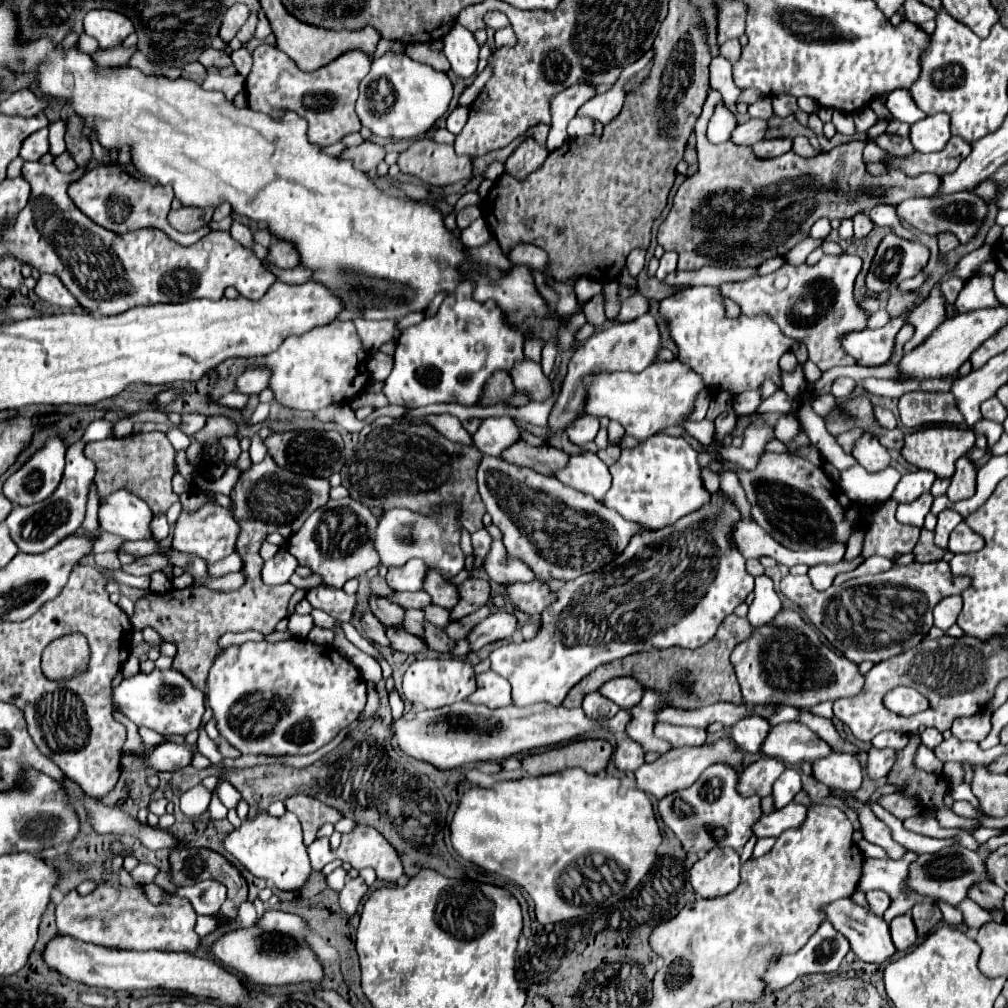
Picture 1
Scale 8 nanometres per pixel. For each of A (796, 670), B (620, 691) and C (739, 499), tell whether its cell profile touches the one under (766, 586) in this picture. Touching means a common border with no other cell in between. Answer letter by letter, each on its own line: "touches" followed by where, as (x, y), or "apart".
A: touches (770, 620)
B: apart
C: apart

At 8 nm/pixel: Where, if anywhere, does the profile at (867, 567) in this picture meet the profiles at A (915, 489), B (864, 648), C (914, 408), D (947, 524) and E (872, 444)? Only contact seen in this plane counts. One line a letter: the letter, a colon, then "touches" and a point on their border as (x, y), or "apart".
A: apart
B: touches (868, 574)
C: apart
D: apart
E: apart

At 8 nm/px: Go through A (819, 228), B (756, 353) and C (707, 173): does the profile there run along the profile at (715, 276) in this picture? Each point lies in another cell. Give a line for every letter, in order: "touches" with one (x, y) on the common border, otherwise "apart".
A: apart
B: touches (703, 285)
C: touches (698, 268)

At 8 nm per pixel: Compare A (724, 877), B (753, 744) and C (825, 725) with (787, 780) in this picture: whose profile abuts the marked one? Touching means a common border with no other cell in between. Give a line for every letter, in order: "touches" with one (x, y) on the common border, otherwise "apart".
A: apart
B: apart
C: apart

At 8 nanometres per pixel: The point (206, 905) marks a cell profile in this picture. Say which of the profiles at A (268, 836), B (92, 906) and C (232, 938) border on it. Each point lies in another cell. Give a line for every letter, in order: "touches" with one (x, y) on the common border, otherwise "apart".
A: apart
B: touches (188, 899)
C: apart

